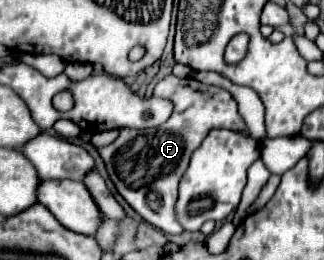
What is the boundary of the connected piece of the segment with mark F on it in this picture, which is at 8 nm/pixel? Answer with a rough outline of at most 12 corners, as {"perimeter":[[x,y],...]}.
{"perimeter":[[168,76],[156,128],[98,148],[118,194],[166,234],[190,154],[212,128],[248,132],[230,92]]}

